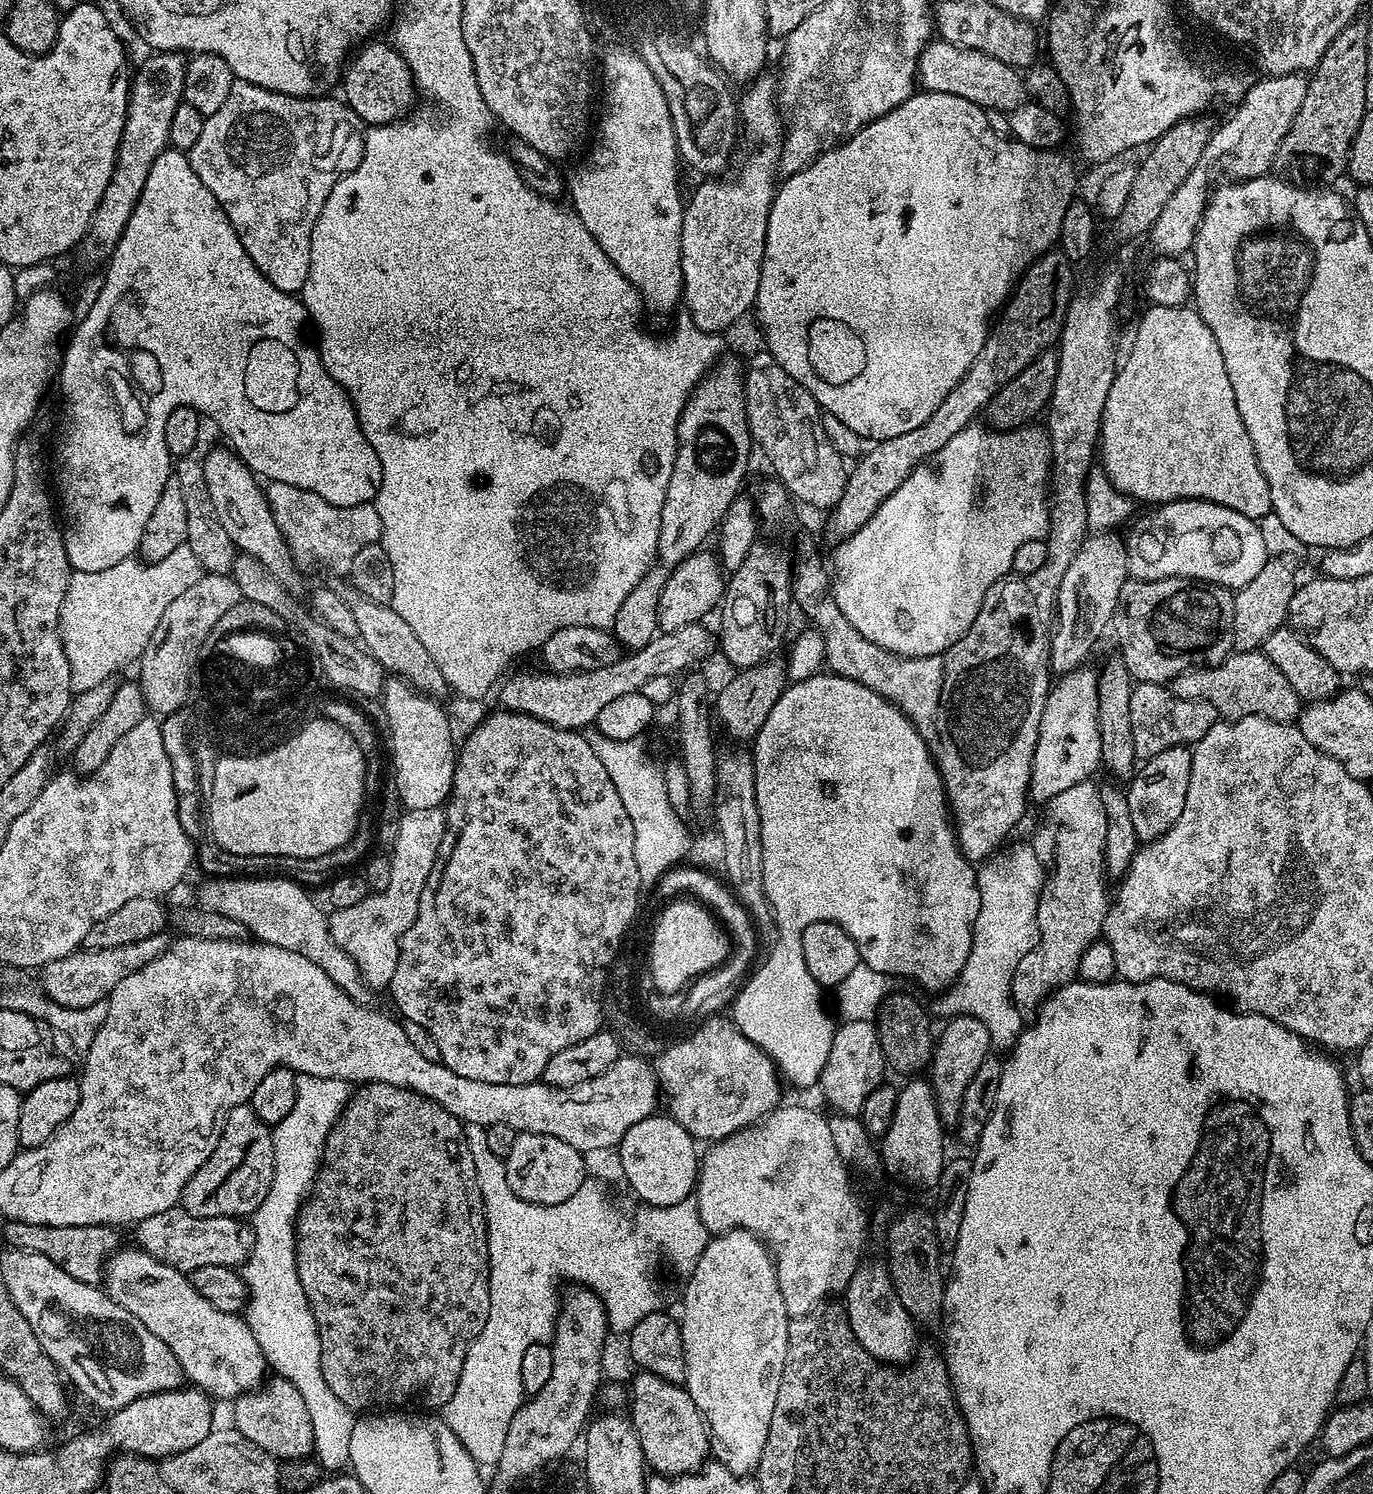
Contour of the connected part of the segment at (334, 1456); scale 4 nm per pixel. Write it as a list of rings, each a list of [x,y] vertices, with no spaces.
[[[297,1075],[296,1078],[296,1097],[294,1098],[294,1110],[290,1110],[290,1114],[286,1114],[286,1118],[282,1118],[282,1122],[278,1122],[272,1128],[272,1145],[274,1146],[274,1178],[270,1190],[266,1194],[266,1198],[262,1198],[262,1202],[256,1207],[256,1211],[250,1217],[250,1227],[252,1229],[252,1252],[245,1258],[243,1264],[239,1265],[238,1271],[240,1277],[244,1280],[244,1285],[248,1287],[248,1302],[246,1305],[246,1319],[250,1330],[254,1334],[254,1342],[258,1342],[258,1346],[264,1355],[264,1363],[275,1375],[281,1376],[283,1380],[288,1380],[294,1386],[294,1390],[298,1390],[298,1394],[302,1394],[303,1400],[306,1402],[306,1411],[310,1414],[310,1427],[314,1430],[314,1460],[317,1460],[322,1467],[325,1468],[325,1473],[336,1474],[341,1470],[349,1467],[348,1459],[350,1458],[350,1430],[354,1430],[354,1422],[356,1416],[353,1409],[346,1406],[346,1402],[338,1399],[334,1390],[330,1390],[330,1386],[326,1386],[326,1378],[322,1378],[322,1342],[318,1334],[318,1326],[314,1322],[314,1314],[310,1310],[310,1302],[306,1298],[306,1290],[302,1290],[302,1282],[298,1278],[298,1266],[296,1265],[296,1218],[300,1215],[300,1207],[303,1206],[305,1200],[312,1194],[312,1188],[316,1184],[316,1175],[320,1172],[320,1159],[324,1156],[324,1143],[330,1134],[330,1130],[334,1126],[336,1119],[342,1114],[342,1110],[348,1105],[348,1097],[350,1095],[349,1081],[339,1080],[339,1078],[318,1078],[317,1076],[302,1076]]]

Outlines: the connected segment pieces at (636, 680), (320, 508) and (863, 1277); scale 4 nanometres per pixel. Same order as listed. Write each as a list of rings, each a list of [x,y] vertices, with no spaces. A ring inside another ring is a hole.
[[[699,623],[682,626],[682,630],[660,632],[645,648],[637,648],[631,654],[621,655],[613,664],[602,664],[594,670],[585,672],[539,670],[540,672],[516,673],[513,671],[499,685],[498,693],[500,692],[500,700],[504,703],[501,705],[507,711],[533,716],[555,728],[587,729],[595,725],[598,713],[610,702],[614,702],[614,698],[622,698],[622,694],[641,691],[643,684],[656,675],[675,677],[699,665],[696,663],[706,659],[711,652],[715,653],[718,648],[717,637],[713,629],[711,632],[704,627],[703,623]]]
[[[271,482],[266,488],[268,505],[282,530],[284,540],[297,568],[325,568],[328,572],[351,573],[354,554],[362,546],[377,543],[382,534],[382,518],[378,518],[375,503],[358,506],[334,506],[326,498],[318,498],[310,490],[286,486],[286,482]]]
[[[868,1259],[861,1262],[854,1270],[850,1282],[844,1287],[842,1299],[842,1311],[848,1317],[850,1330],[854,1330],[854,1338],[875,1360],[893,1366],[904,1366],[915,1357],[918,1351],[918,1325],[906,1310],[906,1306],[902,1306],[902,1298],[898,1298],[894,1282],[881,1261],[880,1264],[876,1260]]]

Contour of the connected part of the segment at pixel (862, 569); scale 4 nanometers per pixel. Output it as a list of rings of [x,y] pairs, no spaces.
[[[973,422],[958,434],[954,434],[954,438],[950,438],[947,446],[932,457],[927,466],[917,466],[904,479],[902,486],[898,486],[894,494],[884,499],[882,506],[878,506],[866,526],[862,526],[854,535],[847,536],[835,545],[836,553],[832,556],[833,565],[831,564],[835,579],[830,584],[830,595],[836,601],[838,610],[842,610],[846,622],[850,622],[850,626],[854,626],[854,630],[858,630],[862,638],[899,656],[929,656],[954,646],[954,642],[958,642],[958,638],[962,638],[962,634],[970,630],[974,618],[978,618],[978,610],[982,606],[982,598],[986,598],[986,590],[990,590],[990,586],[994,586],[1012,572],[1014,554],[1017,553],[1018,546],[1023,546],[1026,542],[1044,540],[1048,535],[1050,445],[1045,429],[1025,426],[1014,428],[1010,432],[1001,432],[988,426],[979,428],[978,425],[979,423]]]

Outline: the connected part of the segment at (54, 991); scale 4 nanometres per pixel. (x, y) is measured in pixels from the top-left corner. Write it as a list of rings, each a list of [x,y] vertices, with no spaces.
[[[159,932],[150,938],[142,938],[126,946],[88,948],[71,952],[66,958],[58,958],[44,965],[42,988],[50,999],[64,1007],[82,1008],[92,1006],[96,1002],[107,1001],[114,986],[118,986],[122,978],[134,974],[134,970],[142,970],[146,962],[154,962],[154,958],[158,958],[168,949],[170,940],[166,937],[164,932]]]

